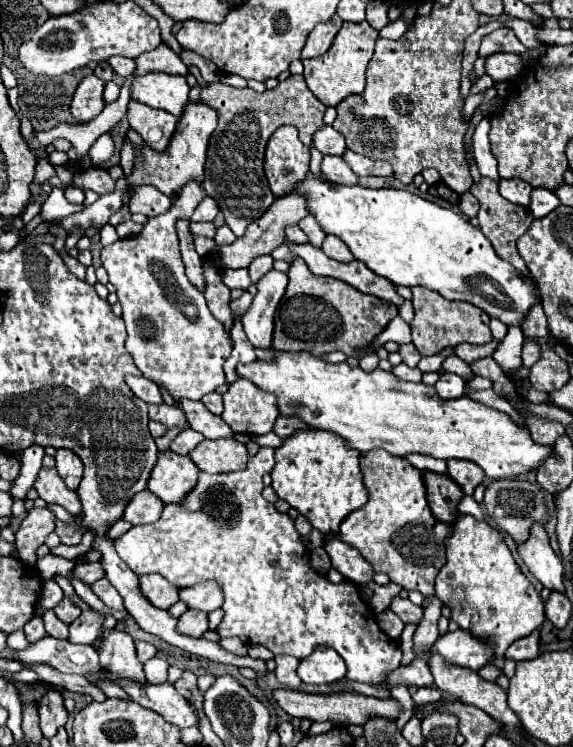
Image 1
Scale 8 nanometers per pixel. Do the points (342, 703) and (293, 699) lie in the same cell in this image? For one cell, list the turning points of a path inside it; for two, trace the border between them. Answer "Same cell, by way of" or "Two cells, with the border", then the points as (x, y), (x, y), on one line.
Same cell, by way of (318, 701)

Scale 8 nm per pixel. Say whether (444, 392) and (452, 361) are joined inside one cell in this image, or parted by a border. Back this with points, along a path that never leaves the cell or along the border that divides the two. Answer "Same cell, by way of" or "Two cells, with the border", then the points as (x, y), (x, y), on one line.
Two cells, with the border (446, 371), (458, 374), (461, 378), (464, 378), (466, 380), (466, 383)

